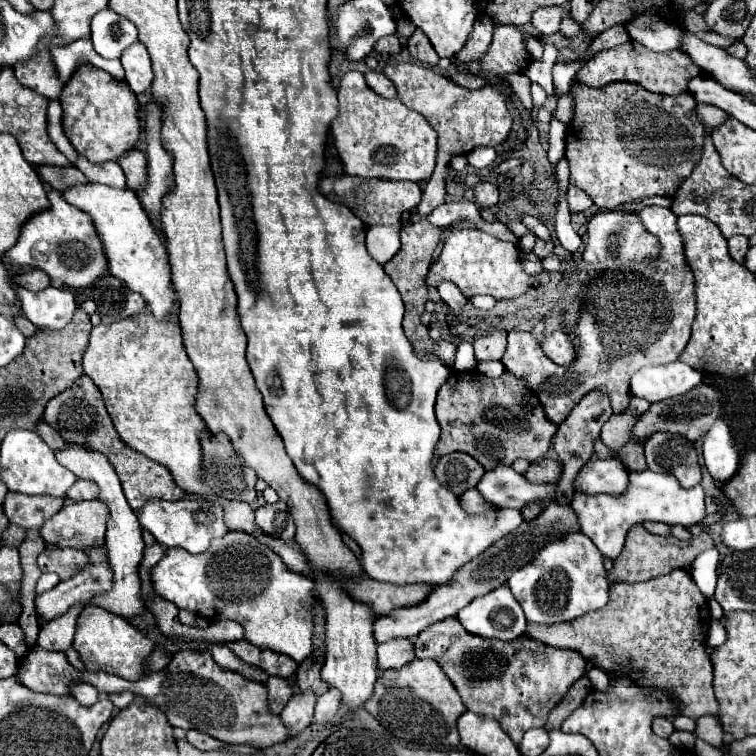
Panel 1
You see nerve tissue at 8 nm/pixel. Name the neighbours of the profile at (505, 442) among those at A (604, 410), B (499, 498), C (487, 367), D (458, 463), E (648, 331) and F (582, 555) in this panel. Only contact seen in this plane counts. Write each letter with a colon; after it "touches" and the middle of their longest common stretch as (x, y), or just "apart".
A: touches (553, 436)
B: touches (497, 466)
C: touches (488, 375)
D: touches (466, 454)
E: touches (535, 393)
F: apart

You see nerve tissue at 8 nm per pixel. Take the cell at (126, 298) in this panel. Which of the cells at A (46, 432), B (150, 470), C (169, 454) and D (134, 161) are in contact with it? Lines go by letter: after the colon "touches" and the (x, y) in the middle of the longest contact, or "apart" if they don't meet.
A: apart
B: apart
C: touches (123, 318)
D: apart

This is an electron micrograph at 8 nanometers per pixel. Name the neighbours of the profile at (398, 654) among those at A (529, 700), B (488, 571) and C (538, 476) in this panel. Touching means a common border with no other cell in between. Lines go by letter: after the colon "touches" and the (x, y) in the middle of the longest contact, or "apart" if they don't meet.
A: touches (413, 648)
B: touches (396, 638)
C: apart

